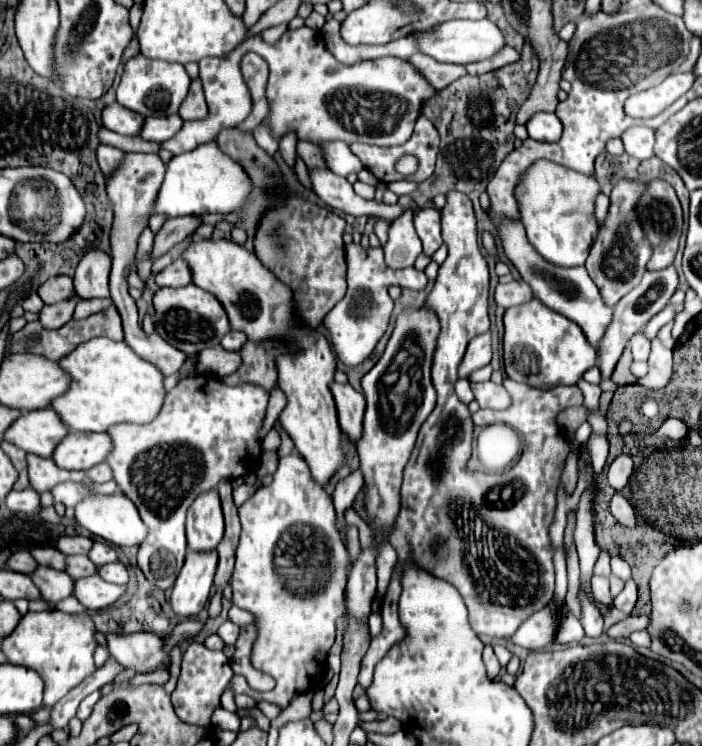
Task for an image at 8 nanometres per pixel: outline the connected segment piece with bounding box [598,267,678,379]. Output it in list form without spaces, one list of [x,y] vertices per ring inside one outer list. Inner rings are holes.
[[[668,267],[668,269],[662,269],[662,271],[646,271],[642,283],[632,289],[628,295],[624,295],[622,301],[616,303],[614,307],[614,319],[604,335],[604,341],[600,341],[600,347],[598,347],[598,353],[600,353],[600,371],[602,371],[602,379],[608,379],[618,363],[618,357],[622,355],[626,343],[632,339],[632,335],[636,333],[638,327],[644,327],[658,311],[664,309],[664,305],[670,301],[670,297],[674,295],[676,291],[676,285],[678,285],[678,275],[676,275],[676,269],[674,267]]]

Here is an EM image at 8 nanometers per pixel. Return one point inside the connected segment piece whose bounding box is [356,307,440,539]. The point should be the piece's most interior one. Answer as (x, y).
(399, 395)

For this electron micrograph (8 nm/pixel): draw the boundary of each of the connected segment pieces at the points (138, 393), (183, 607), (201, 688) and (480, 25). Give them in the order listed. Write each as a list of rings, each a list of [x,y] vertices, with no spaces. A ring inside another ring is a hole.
[[[96,337],[78,345],[74,353],[60,361],[60,367],[72,375],[72,389],[52,403],[70,431],[106,433],[112,425],[134,423],[148,425],[158,417],[166,389],[164,375],[156,365],[136,355],[124,341]]]
[[[186,553],[186,561],[172,587],[170,605],[180,617],[196,617],[208,603],[212,579],[216,573],[218,553]]]
[[[198,643],[198,649],[186,649],[182,657],[180,681],[176,685],[176,691],[172,693],[172,703],[178,717],[185,723],[210,725],[210,715],[220,705],[220,693],[228,685],[230,677],[232,677],[232,667],[222,651],[208,649],[202,643]]]
[[[482,19],[482,21],[446,21],[440,23],[428,31],[422,33],[422,37],[418,39],[418,51],[434,57],[440,63],[456,63],[456,65],[468,65],[472,61],[482,61],[492,57],[500,47],[504,45],[504,37],[500,33],[500,29],[496,27],[496,23],[492,23],[490,19]]]

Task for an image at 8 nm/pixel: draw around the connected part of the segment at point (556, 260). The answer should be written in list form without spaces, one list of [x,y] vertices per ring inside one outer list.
[[[536,161],[520,181],[516,199],[520,203],[522,225],[532,247],[556,267],[584,265],[598,231],[594,217],[594,197],[600,193],[594,177],[586,177],[552,161]]]

